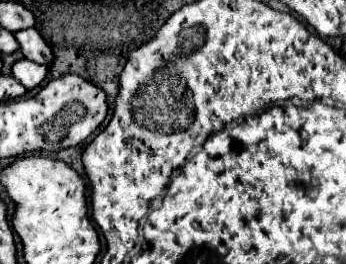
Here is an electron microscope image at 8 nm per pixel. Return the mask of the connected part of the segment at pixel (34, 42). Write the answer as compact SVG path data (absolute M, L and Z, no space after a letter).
M24 29L16 33L16 39L20 43L20 51L26 59L50 65L54 59L52 47L46 43L46 39L40 35L38 29Z

